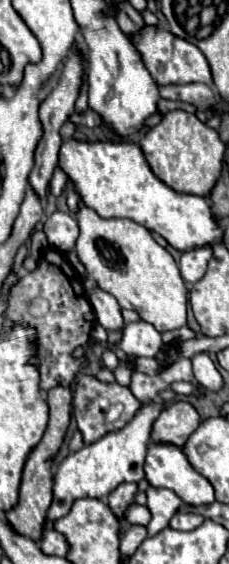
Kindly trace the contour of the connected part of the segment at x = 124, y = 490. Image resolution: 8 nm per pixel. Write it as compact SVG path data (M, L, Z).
M119 484L119 488L115 488L107 498L111 512L117 516L121 524L121 534L125 532L125 524L127 524L125 512L131 504L135 504L135 494L137 494L137 484Z

